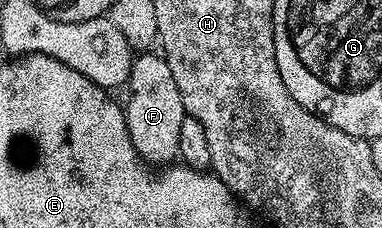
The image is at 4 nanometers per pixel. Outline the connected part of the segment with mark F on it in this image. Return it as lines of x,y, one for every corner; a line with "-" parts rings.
142,53
131,62
128,88
130,96
124,99
128,137
143,161
151,165
170,165
178,159
180,125
188,118
180,89
172,78
165,58
158,53

